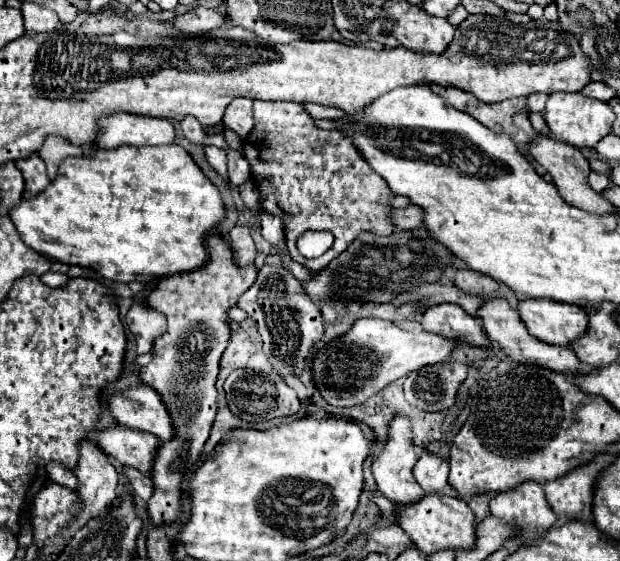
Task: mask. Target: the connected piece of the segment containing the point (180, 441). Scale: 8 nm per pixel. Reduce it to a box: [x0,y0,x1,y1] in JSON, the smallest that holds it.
[141,234,257,528]

